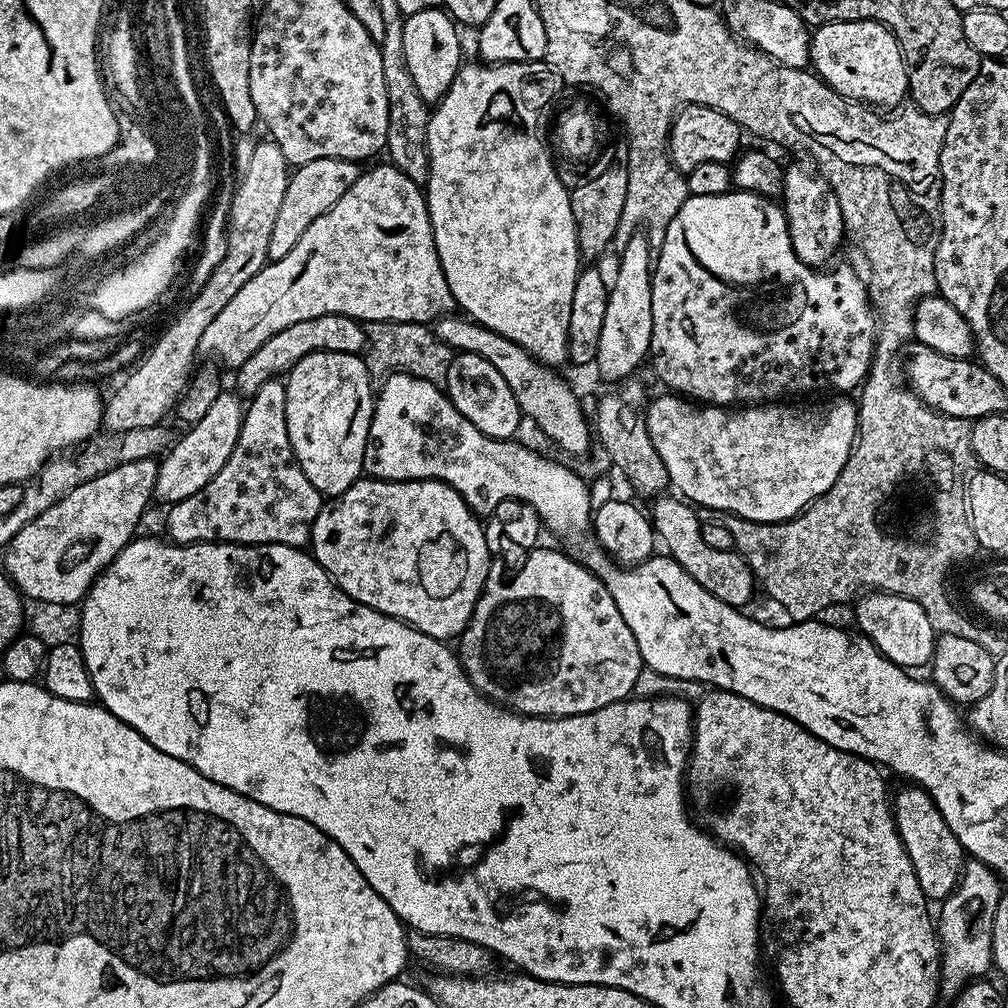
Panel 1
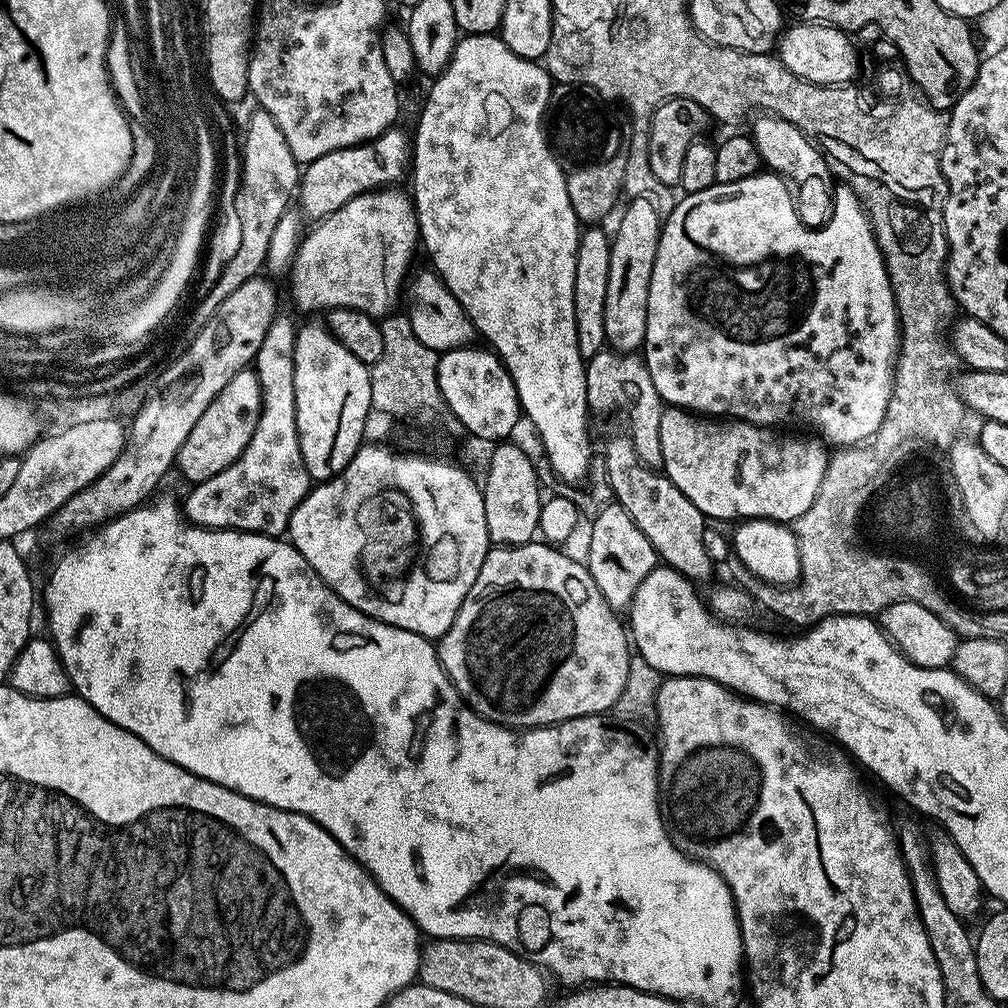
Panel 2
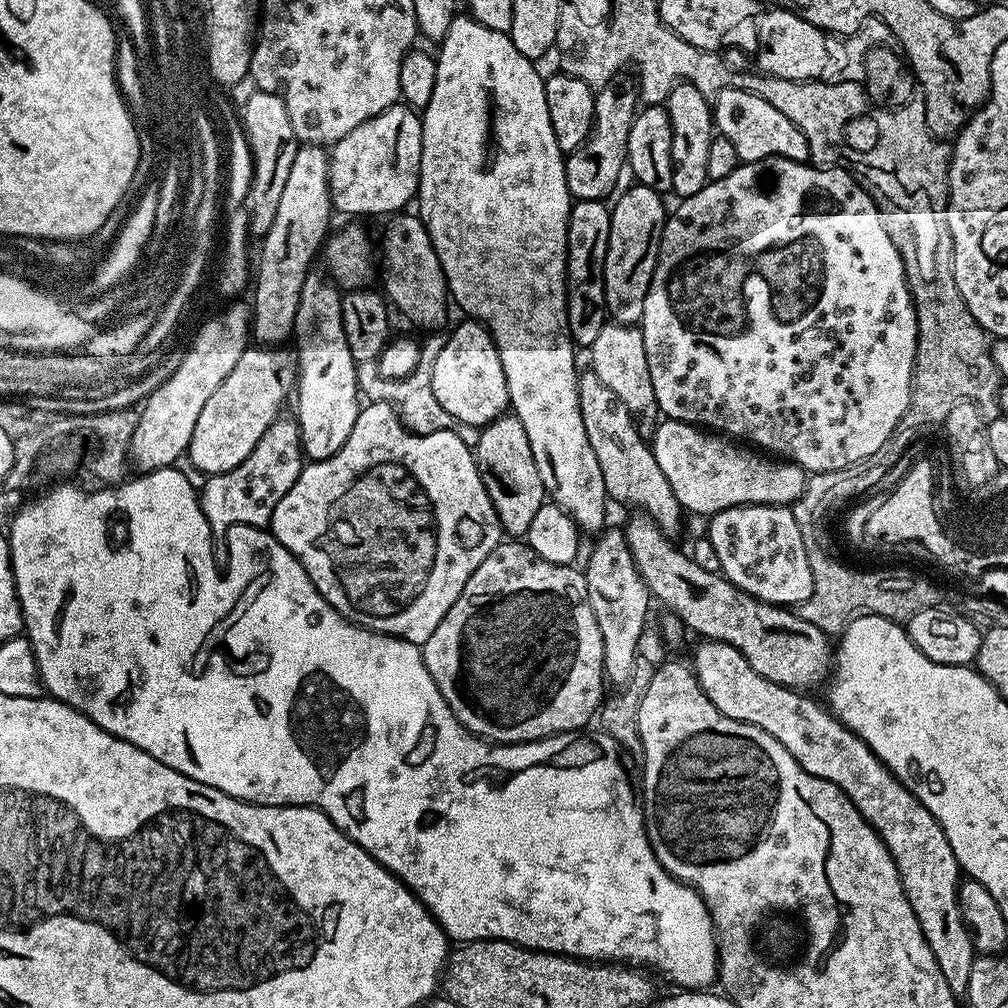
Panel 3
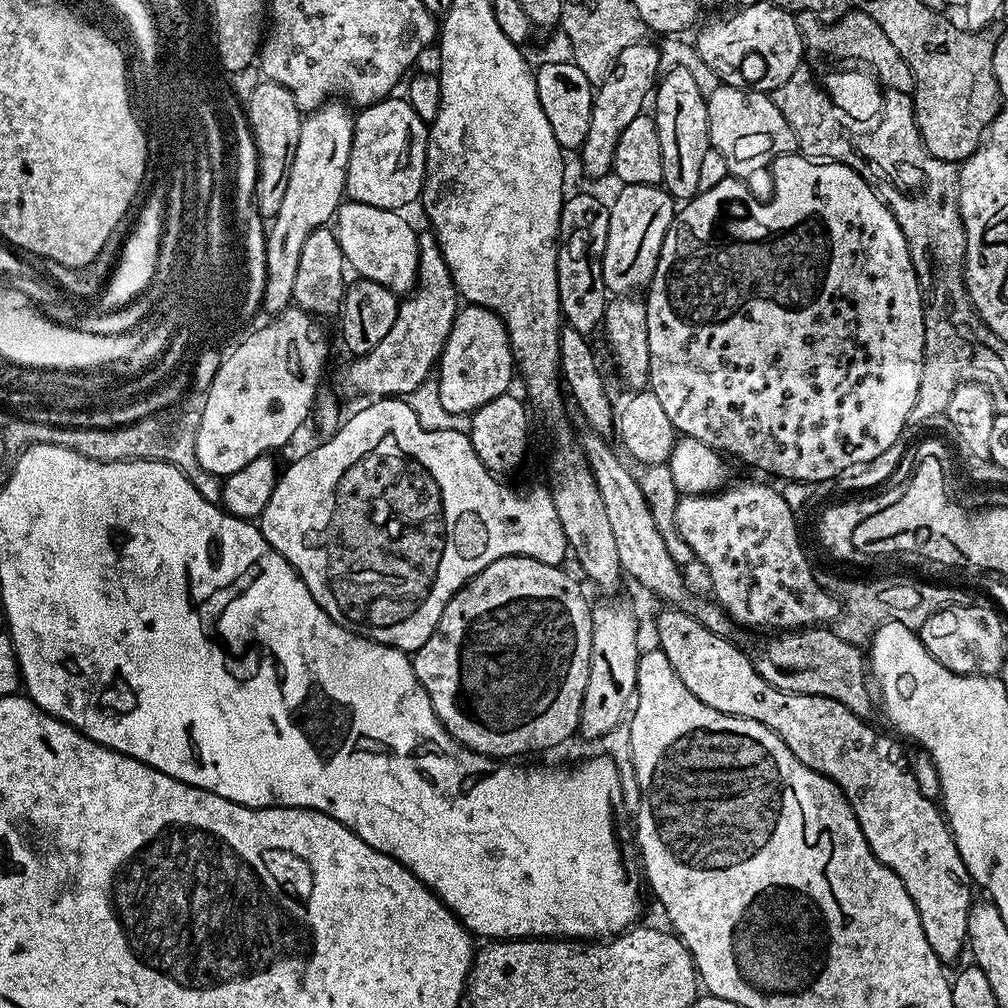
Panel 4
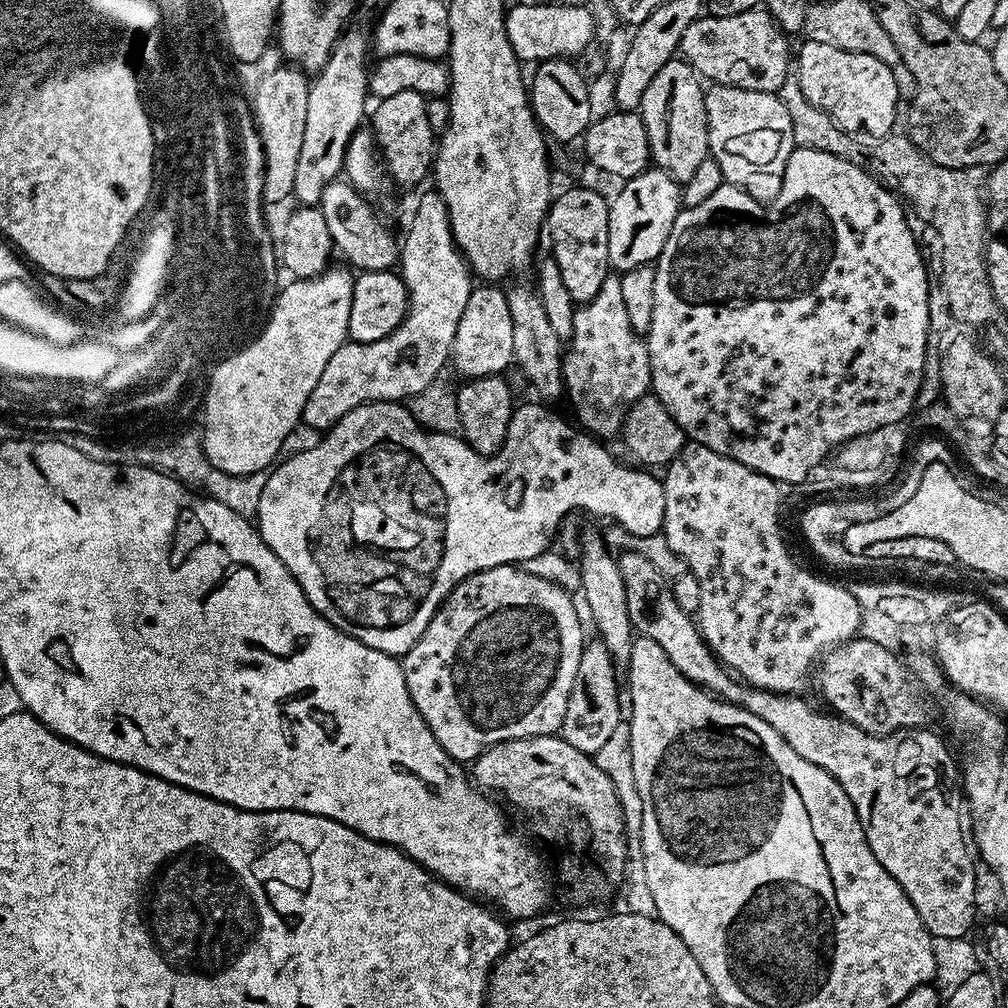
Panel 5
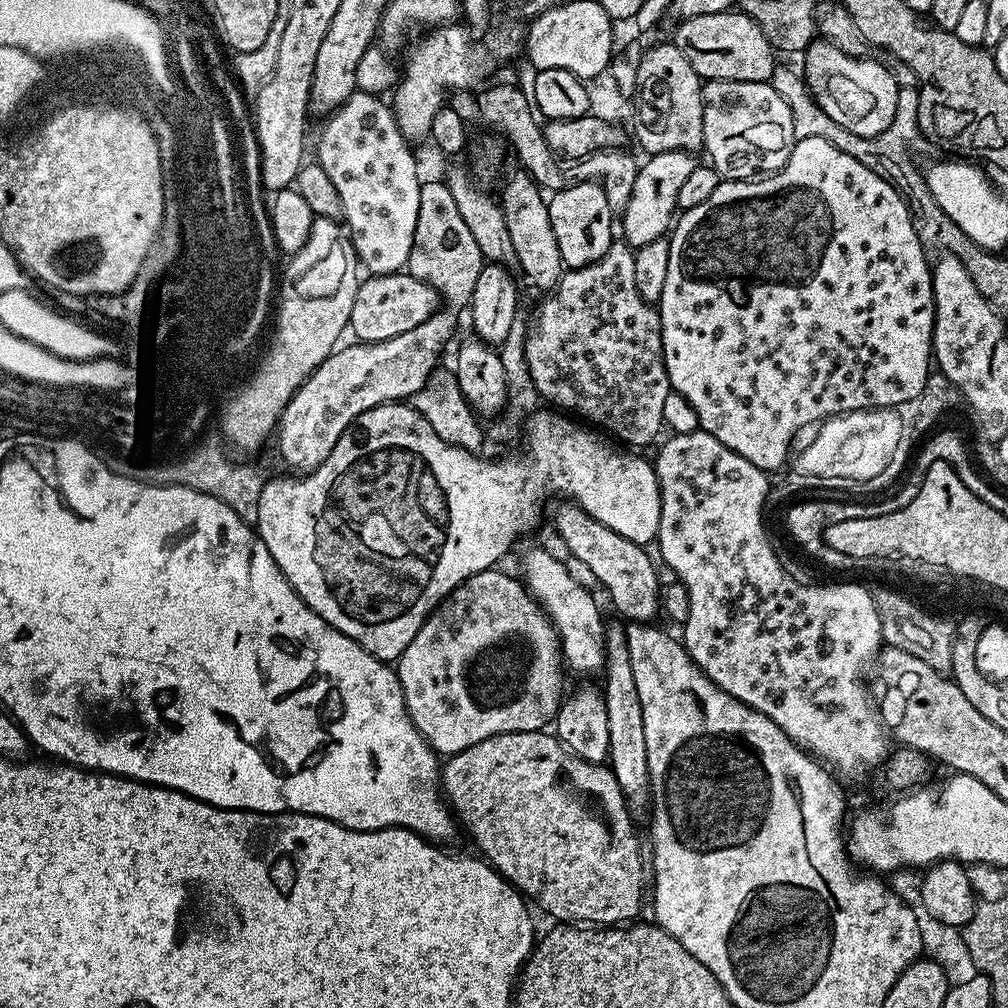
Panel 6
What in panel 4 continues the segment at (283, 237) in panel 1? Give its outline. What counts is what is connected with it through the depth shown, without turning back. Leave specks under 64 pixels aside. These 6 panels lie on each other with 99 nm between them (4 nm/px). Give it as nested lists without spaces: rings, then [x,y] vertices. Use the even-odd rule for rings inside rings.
[[[385,98],[377,104],[369,104],[355,113],[352,125],[352,145],[346,166],[344,191],[347,199],[367,206],[404,210],[407,204],[416,204],[424,190],[426,150],[428,149],[429,125],[409,106],[407,99]]]

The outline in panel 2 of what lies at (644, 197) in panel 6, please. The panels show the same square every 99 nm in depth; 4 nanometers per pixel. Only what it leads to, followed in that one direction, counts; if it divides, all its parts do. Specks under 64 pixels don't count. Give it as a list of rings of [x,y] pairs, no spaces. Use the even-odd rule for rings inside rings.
[[[629,199],[623,208],[616,236],[614,232],[610,240],[610,278],[606,282],[606,344],[617,352],[635,353],[646,338],[650,274],[660,241],[662,219],[655,212],[655,206],[646,200]]]

